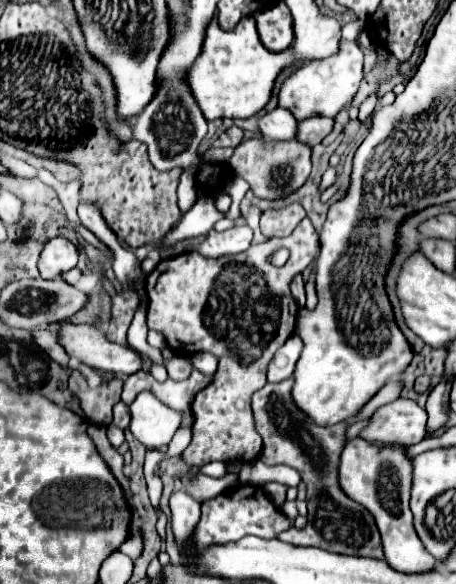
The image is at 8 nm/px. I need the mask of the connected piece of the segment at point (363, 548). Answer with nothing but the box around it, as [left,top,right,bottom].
[252,334,384,560]

